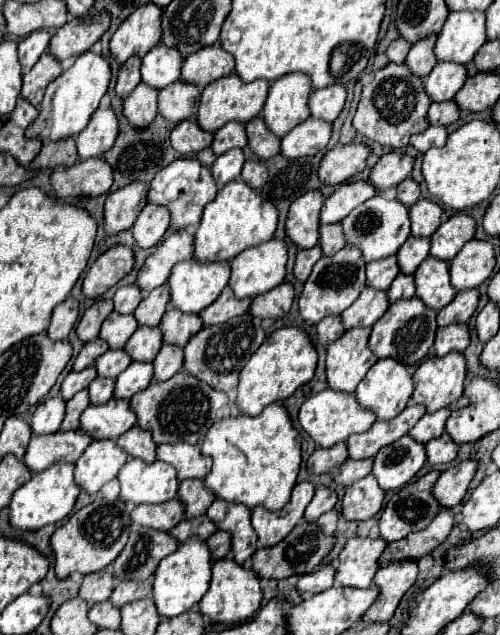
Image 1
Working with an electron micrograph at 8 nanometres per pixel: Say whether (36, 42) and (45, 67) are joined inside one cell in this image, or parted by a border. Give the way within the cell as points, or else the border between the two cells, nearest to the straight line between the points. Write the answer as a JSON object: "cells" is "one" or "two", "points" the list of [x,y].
{"cells":"two","points":[[23,73],[26,73],[28,70],[31,70],[36,65],[36,62],[41,58],[41,55],[47,51]]}

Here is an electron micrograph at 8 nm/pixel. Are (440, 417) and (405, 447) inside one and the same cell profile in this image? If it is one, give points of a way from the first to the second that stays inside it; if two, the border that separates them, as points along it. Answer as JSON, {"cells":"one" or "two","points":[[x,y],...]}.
{"cells":"two","points":[[409,433],[409,435],[412,438],[416,439],[416,442],[421,442],[425,445]]}

